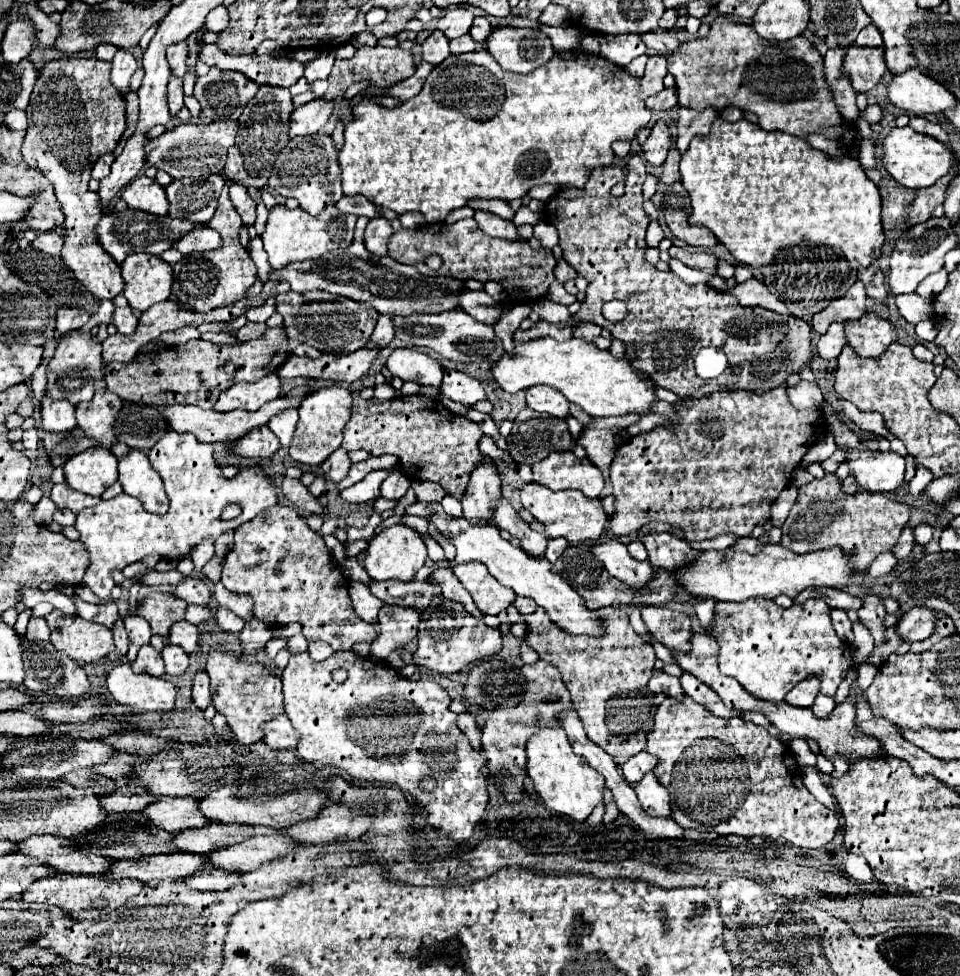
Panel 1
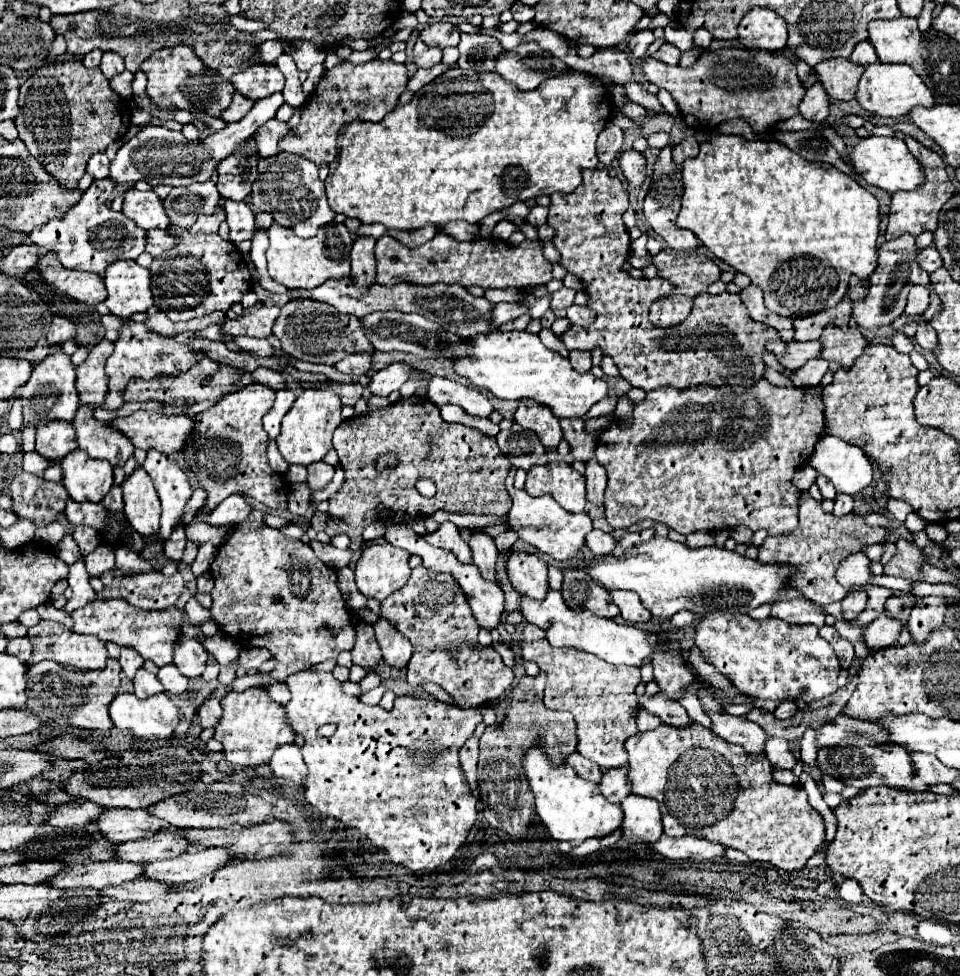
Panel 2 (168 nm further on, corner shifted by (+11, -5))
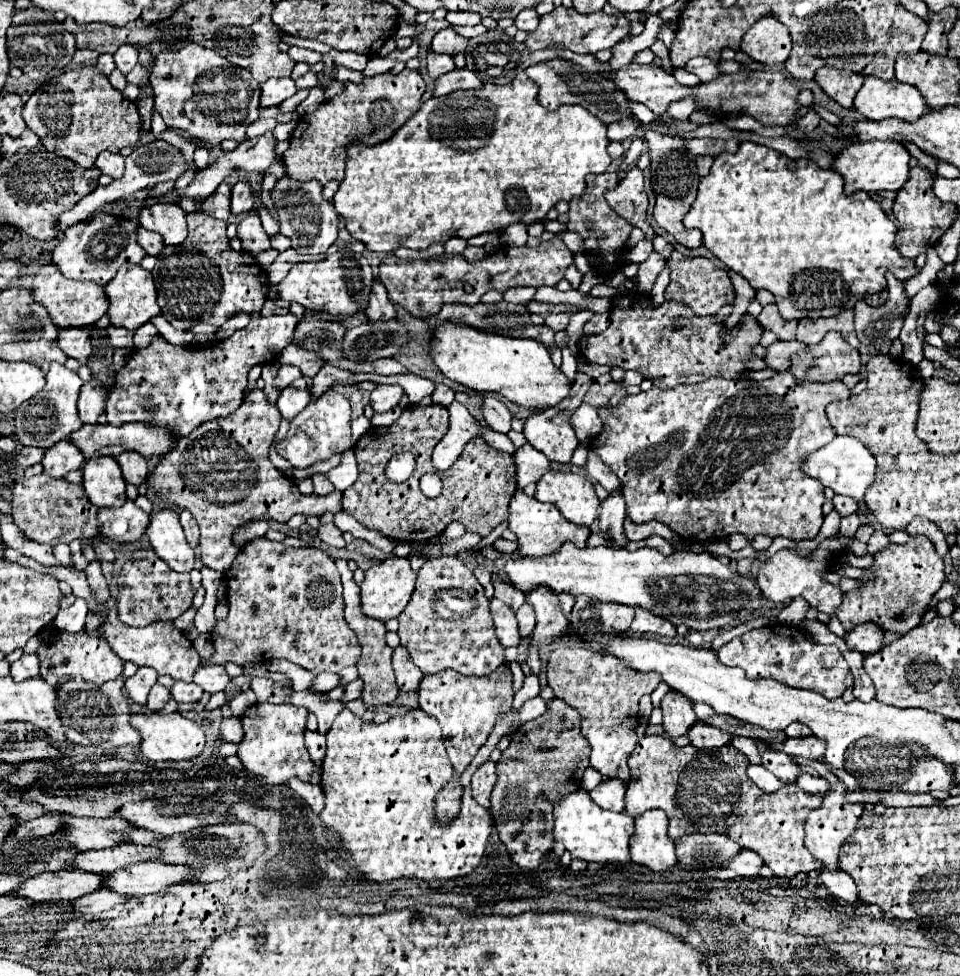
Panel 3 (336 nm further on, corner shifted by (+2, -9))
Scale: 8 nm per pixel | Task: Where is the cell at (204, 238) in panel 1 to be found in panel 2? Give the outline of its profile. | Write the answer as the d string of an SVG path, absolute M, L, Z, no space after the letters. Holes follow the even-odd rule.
M154 229L154 231L148 231L148 243L146 243L146 251L152 255L152 257L158 257L160 253L172 249L174 245L178 243L178 237L170 235L166 229Z

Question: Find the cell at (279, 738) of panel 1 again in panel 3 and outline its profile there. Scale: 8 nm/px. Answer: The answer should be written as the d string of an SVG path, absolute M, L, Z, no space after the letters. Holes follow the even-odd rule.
M295 777L287 783L317 815L321 813L323 805L325 805L325 797L323 797L323 789L319 785L313 785L313 783L303 783L303 781L297 781Z

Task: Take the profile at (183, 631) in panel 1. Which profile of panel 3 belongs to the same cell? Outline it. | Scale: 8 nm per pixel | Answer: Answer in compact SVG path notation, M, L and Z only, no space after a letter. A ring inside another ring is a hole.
M205 665L205 667L199 667L197 673L195 673L195 679L193 679L203 691L207 693L219 693L219 691L225 691L227 689L227 683L231 681L225 667L219 667L219 665Z

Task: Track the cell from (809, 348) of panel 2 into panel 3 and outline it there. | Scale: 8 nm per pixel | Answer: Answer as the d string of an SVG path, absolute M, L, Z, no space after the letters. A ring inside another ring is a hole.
M775 341L773 345L769 345L767 347L767 353L765 353L765 357L763 357L763 361L765 361L765 365L767 365L767 369L775 369L775 371L787 371L789 369L789 357L795 353L795 351L799 351L799 349L803 349L805 345L803 343L799 343L799 341Z

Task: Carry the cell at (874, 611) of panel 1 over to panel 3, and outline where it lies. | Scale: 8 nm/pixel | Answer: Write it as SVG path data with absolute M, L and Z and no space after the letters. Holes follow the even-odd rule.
M911 537L903 545L889 543L873 555L871 565L875 579L861 581L859 589L843 593L843 603L837 607L837 617L849 631L857 623L875 623L879 629L907 635L921 623L923 613L933 605L933 595L943 585L943 559L935 553L933 543L927 537Z

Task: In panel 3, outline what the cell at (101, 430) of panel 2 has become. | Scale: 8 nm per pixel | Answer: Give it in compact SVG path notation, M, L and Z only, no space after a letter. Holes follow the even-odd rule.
M127 451L115 459L119 461L119 465L123 469L123 477L127 483L139 487L147 479L147 461L143 455L139 455L135 451Z

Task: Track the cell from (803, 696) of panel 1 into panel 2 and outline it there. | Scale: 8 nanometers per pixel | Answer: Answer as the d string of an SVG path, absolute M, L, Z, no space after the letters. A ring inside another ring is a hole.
M782 701L782 703L776 707L776 711L774 711L776 719L790 719L790 717L794 717L796 713L798 713L798 707L796 707L794 701Z

